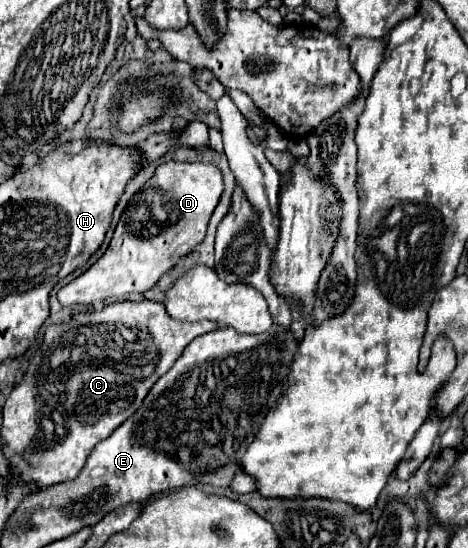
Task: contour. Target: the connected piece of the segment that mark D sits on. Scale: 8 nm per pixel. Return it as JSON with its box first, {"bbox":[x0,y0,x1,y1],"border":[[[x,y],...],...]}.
{"bbox":[59,162,223,306],"border":[[[163,162],[157,166],[155,176],[129,200],[121,220],[115,228],[113,240],[109,242],[107,252],[79,278],[59,290],[59,302],[63,306],[75,304],[103,304],[105,300],[123,300],[129,294],[143,294],[145,290],[153,288],[157,280],[169,272],[179,258],[193,252],[195,246],[201,244],[207,232],[209,218],[219,204],[223,192],[223,176],[215,164],[201,164],[201,162]]]}

